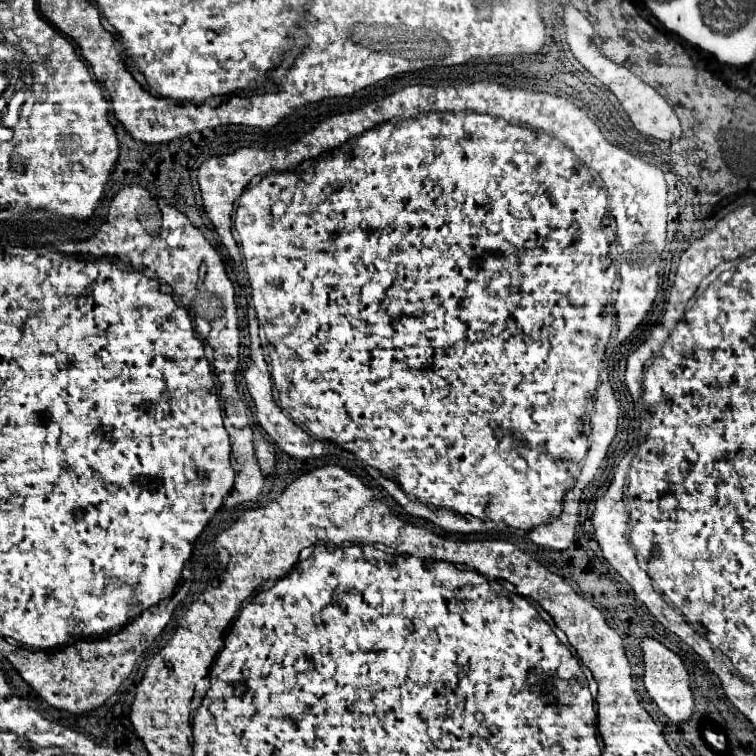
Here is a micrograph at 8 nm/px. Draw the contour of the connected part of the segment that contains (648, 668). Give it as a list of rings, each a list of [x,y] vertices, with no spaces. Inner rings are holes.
[[[647,638],[647,640],[643,640],[641,648],[643,648],[643,662],[645,662],[645,688],[647,688],[647,694],[651,696],[651,700],[659,706],[659,710],[673,724],[689,722],[691,716],[693,716],[695,700],[693,700],[691,686],[689,686],[689,672],[687,672],[683,660],[657,640]]]

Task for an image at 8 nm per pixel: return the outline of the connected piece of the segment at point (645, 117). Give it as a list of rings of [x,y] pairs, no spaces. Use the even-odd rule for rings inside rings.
[[[597,56],[595,62],[591,62],[589,72],[595,78],[599,78],[619,98],[621,106],[629,114],[629,120],[633,122],[633,126],[641,134],[653,136],[653,138],[659,138],[659,140],[677,140],[677,138],[681,138],[681,124],[679,124],[679,118],[677,118],[675,110],[667,104],[667,100],[655,88],[651,88],[649,84],[639,80],[631,70],[627,70],[623,66],[617,66],[615,62],[611,62],[603,56]]]

